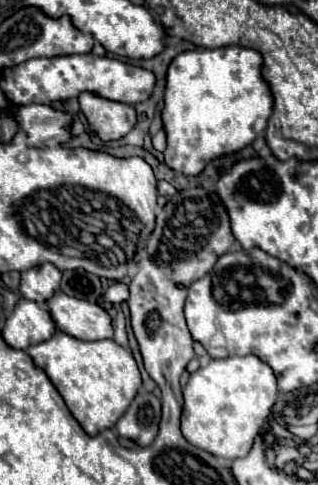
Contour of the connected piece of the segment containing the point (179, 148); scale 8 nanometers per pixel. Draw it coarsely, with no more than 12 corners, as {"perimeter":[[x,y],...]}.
{"perimeter":[[241,46],[177,54],[165,164],[197,176],[249,146],[273,96]]}

